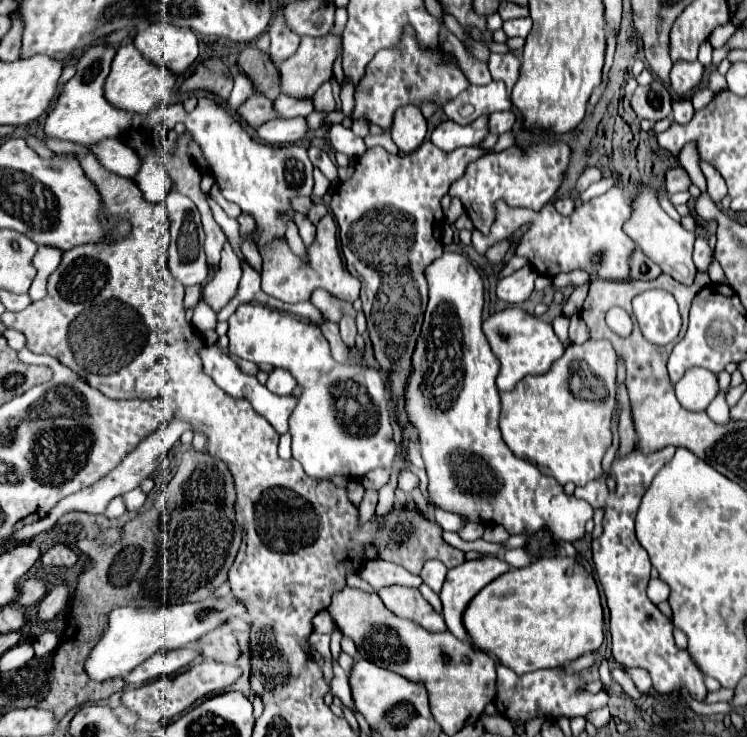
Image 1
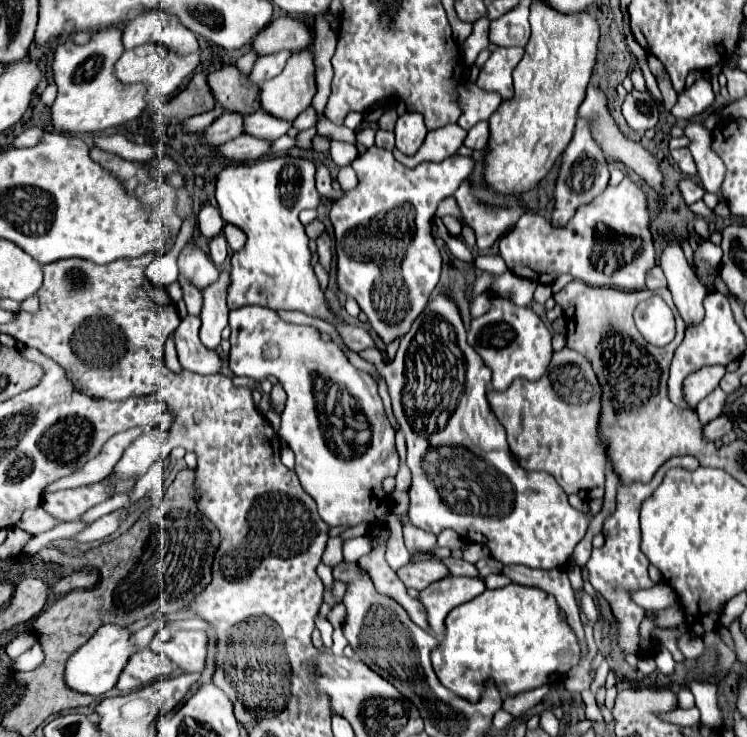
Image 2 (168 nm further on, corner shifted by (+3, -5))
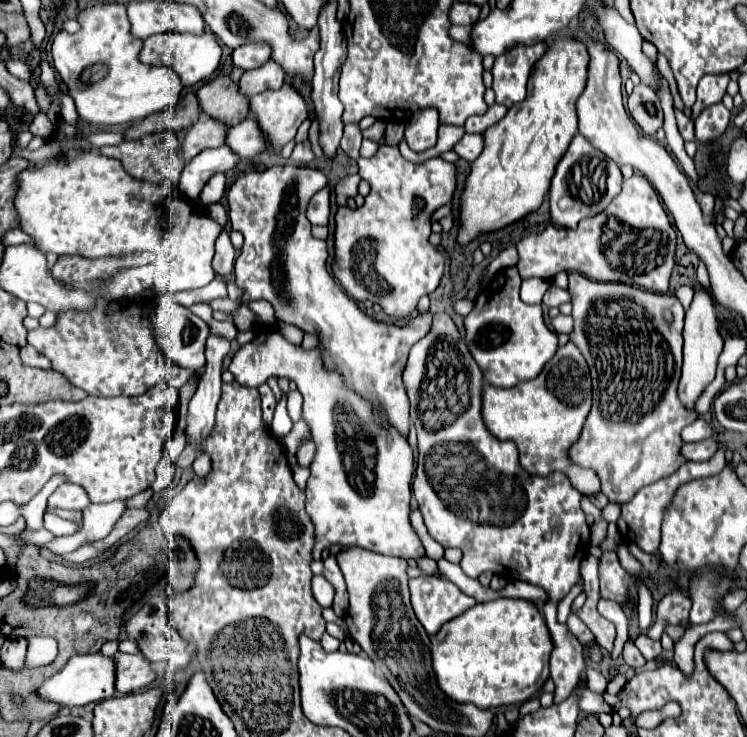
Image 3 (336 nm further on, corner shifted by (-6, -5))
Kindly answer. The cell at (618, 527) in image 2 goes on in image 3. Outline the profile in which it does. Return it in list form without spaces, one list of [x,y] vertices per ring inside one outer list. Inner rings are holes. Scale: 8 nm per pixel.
[[[718,448],[716,456],[708,462],[686,462],[682,464],[674,474],[666,476],[666,478],[660,478],[658,482],[654,484],[648,484],[644,486],[630,502],[622,504],[622,514],[618,518],[618,530],[622,532],[624,538],[634,538],[634,542],[644,550],[644,552],[656,552],[658,550],[658,544],[660,544],[660,524],[662,524],[662,518],[664,518],[664,512],[666,508],[672,504],[672,498],[676,494],[676,490],[690,482],[690,480],[698,480],[698,478],[706,478],[706,476],[714,476],[714,474],[720,474],[722,468],[726,466],[726,460],[724,460],[724,450]]]

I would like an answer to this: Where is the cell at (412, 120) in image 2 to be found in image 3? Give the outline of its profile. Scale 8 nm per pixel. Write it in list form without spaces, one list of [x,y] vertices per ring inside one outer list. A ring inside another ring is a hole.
[[[424,108],[414,112],[406,124],[406,142],[414,152],[428,150],[436,144],[436,132],[438,132],[440,120],[436,108]]]

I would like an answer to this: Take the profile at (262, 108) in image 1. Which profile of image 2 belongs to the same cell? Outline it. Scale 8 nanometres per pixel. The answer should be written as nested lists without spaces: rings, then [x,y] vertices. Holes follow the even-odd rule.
[[[225,112],[223,116],[219,116],[219,118],[205,130],[203,144],[219,146],[219,144],[225,144],[225,142],[229,142],[229,140],[241,136],[241,134],[243,134],[243,120],[245,120],[245,114]]]

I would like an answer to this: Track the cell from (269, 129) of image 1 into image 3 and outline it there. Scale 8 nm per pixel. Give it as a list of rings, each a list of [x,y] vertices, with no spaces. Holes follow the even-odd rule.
[[[208,148],[202,150],[198,156],[194,156],[182,170],[180,174],[180,192],[190,198],[196,200],[198,192],[204,188],[204,184],[216,174],[216,172],[226,172],[230,170],[234,164],[238,162],[238,158],[234,156],[234,152],[230,152],[230,148]]]

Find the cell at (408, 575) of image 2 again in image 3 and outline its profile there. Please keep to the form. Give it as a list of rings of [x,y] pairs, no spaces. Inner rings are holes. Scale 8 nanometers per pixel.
[[[434,314],[432,332],[410,350],[404,372],[404,384],[410,398],[410,420],[418,432],[418,468],[412,480],[412,494],[424,516],[428,532],[441,545],[458,545],[462,550],[460,568],[466,576],[478,578],[482,572],[504,574],[506,580],[522,580],[546,590],[558,604],[580,580],[580,562],[588,554],[590,528],[580,508],[580,492],[562,472],[546,478],[534,478],[520,468],[514,442],[496,440],[480,416],[482,372],[470,356],[456,324],[448,314]],[[450,444],[470,446],[476,452],[436,452]]]

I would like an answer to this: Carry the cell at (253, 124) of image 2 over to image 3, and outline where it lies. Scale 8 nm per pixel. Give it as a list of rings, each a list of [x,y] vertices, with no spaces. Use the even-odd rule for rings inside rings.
[[[252,118],[242,120],[234,128],[228,128],[226,146],[242,160],[252,158],[266,150],[266,142],[260,134],[260,128],[258,128],[258,124],[254,124]]]

